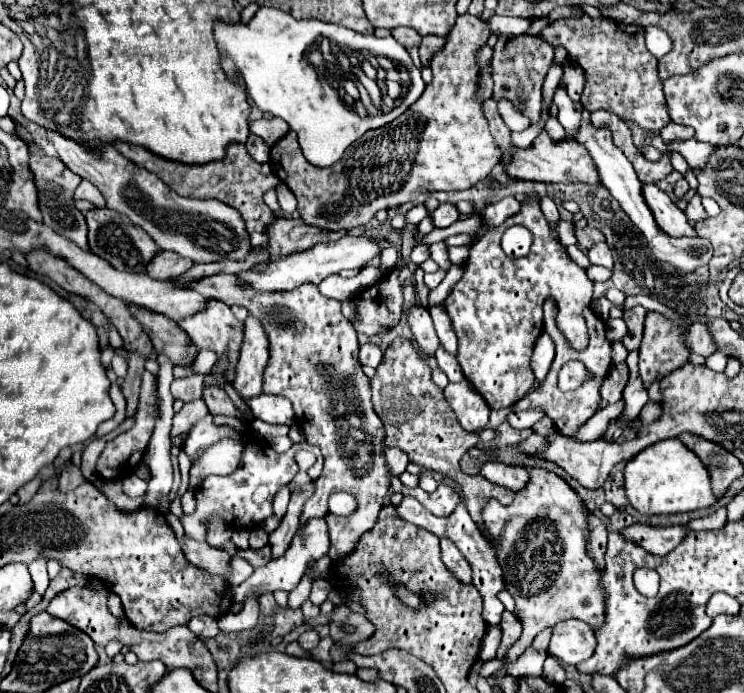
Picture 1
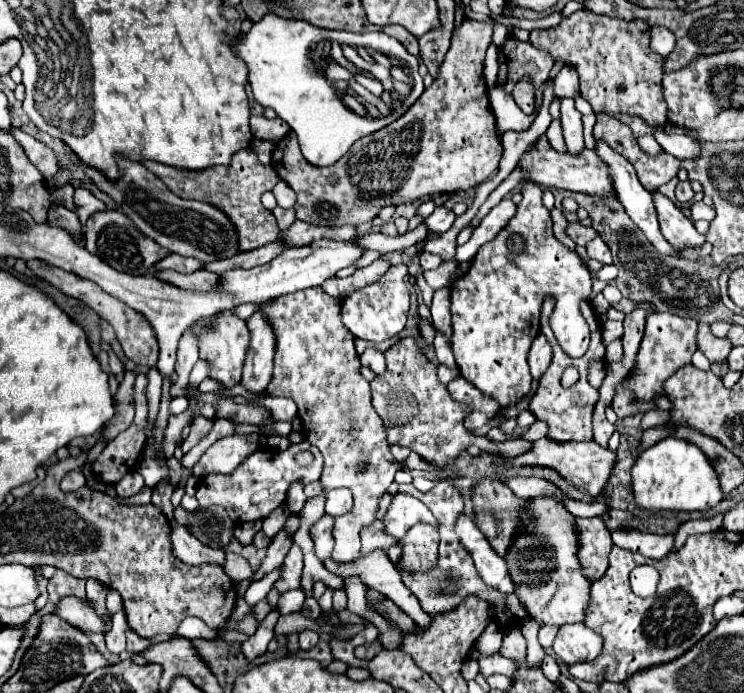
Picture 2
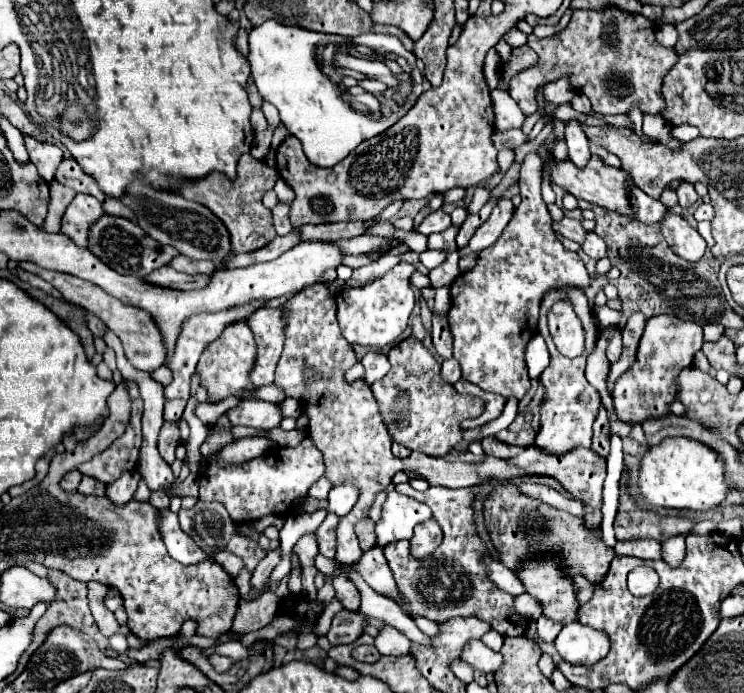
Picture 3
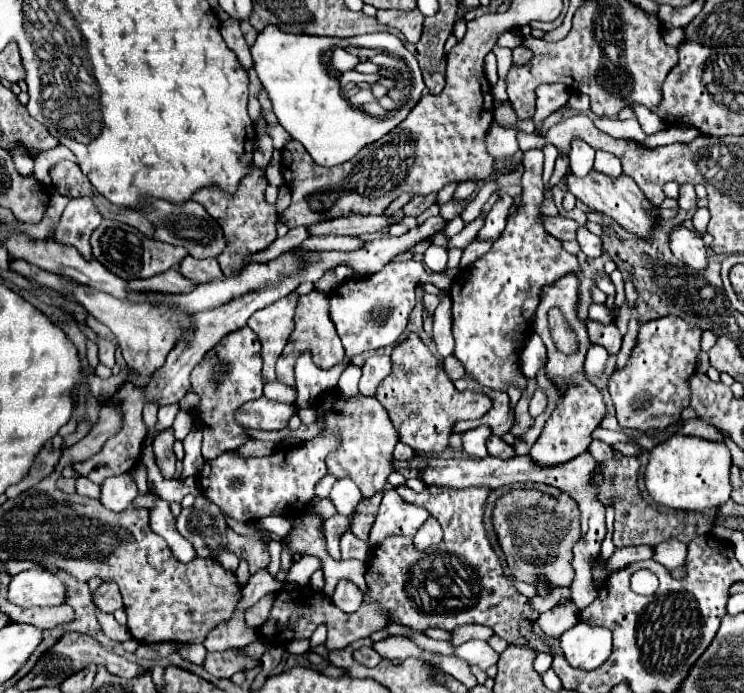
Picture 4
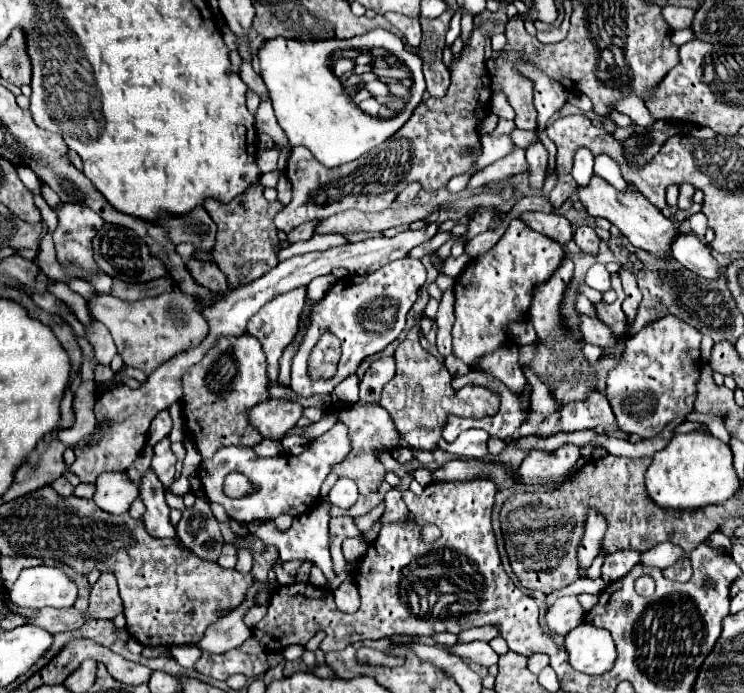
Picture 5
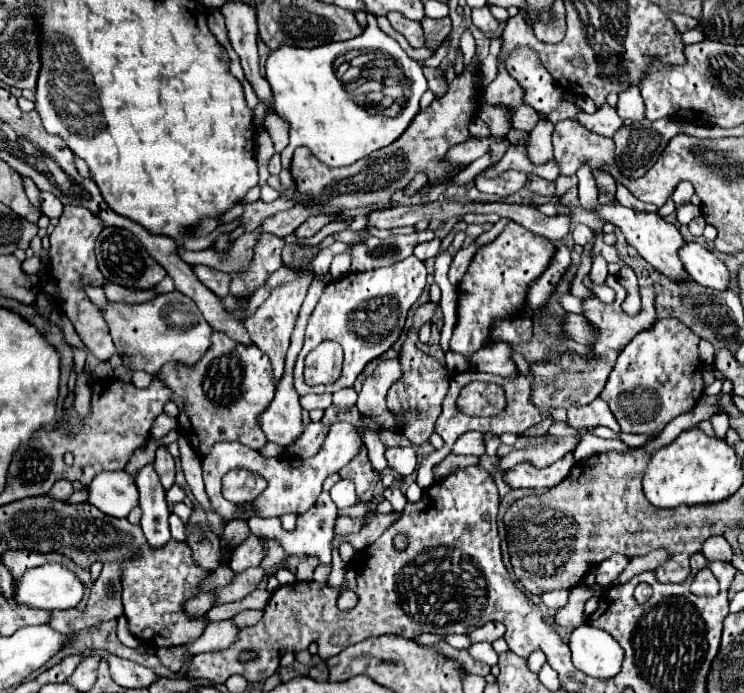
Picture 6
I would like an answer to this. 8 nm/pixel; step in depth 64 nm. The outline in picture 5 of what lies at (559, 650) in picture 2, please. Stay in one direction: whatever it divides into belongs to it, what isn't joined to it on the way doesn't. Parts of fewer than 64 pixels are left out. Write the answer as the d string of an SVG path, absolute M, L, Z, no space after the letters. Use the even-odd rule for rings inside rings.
M582 622L570 630L564 638L564 648L570 658L570 666L584 674L604 674L616 660L616 648L612 634L606 628Z

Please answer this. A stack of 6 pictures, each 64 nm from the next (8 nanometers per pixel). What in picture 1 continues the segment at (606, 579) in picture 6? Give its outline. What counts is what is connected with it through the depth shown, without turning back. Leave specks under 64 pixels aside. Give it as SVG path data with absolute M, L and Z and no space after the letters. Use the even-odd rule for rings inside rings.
M632 524L620 532L624 532L624 536L632 536L632 540L636 540L636 544L644 546L644 550L648 550L656 556L664 556L686 538L690 528L688 526L656 528L650 524Z

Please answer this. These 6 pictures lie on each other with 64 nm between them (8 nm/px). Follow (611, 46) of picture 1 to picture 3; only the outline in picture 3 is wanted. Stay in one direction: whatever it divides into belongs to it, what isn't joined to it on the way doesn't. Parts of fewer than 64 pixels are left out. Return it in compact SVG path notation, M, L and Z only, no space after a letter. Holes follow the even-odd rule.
M606 8L602 12L598 10L574 10L568 26L564 30L558 32L558 36L550 36L550 48L542 50L544 44L536 44L534 46L534 36L528 38L528 44L532 48L536 48L540 60L544 60L544 68L528 68L524 72L520 72L518 76L514 76L510 80L510 88L508 94L518 102L520 110L530 116L536 112L536 88L552 82L560 76L570 76L572 78L572 86L576 90L580 90L582 94L586 94L592 102L592 110L596 114L626 114L632 108L640 108L644 114L650 116L662 116L664 112L664 98L660 96L662 92L662 80L666 76L666 72L678 62L678 56L674 50L662 48L660 44L656 44L654 38L656 26L644 18L644 16L632 16L626 12L620 12L618 8Z

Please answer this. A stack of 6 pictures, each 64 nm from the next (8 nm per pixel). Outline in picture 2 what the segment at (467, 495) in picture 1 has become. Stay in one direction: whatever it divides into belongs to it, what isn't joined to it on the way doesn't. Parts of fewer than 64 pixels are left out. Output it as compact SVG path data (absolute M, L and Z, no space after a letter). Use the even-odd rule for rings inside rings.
M484 478L480 484L472 486L472 504L480 532L496 552L504 556L520 524L520 510L524 508L522 498L518 498L506 484Z

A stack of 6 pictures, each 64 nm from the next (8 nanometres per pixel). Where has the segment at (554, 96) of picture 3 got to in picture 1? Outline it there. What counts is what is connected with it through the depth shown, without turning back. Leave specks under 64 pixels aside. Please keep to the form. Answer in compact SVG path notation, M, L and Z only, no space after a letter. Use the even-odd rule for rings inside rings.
M564 64L562 82L566 84L566 90L574 102L580 100L580 94L584 90L584 80L586 80L584 70L578 64Z

